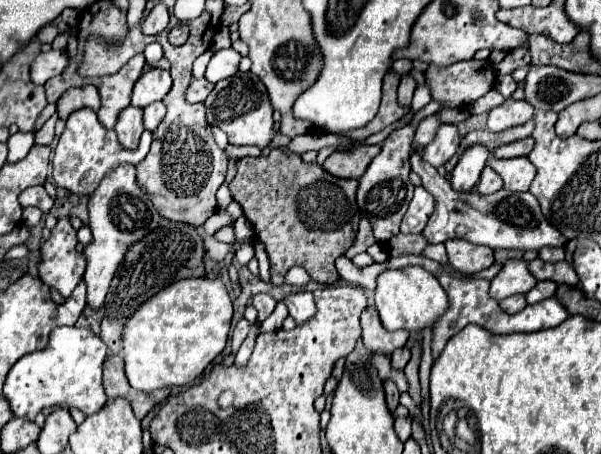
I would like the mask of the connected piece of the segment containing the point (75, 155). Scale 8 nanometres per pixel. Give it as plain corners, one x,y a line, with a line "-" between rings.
88,107
78,109
78,111
74,111
74,115
70,115
66,119
66,129
60,135
58,147
54,151
52,160
54,183
76,195
92,195
94,187
98,187
98,183
102,181
102,175
106,175
106,171
112,171
114,167
118,167
122,163
136,165
138,161
142,161
146,157
150,143
152,143
152,133
144,130
140,138
140,145
136,149
124,149
118,143
114,129
106,129
98,121
98,117
92,109
88,109

